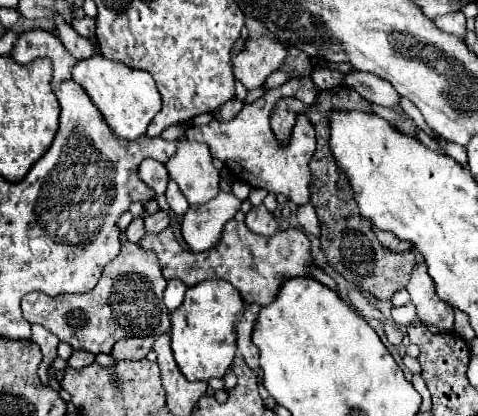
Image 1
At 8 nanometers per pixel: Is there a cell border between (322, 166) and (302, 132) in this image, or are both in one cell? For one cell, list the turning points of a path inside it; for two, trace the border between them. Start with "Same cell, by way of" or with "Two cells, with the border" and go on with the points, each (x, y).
Two cells, with the border (304, 113), (306, 113), (314, 127), (316, 141), (314, 155), (309, 161), (311, 172), (309, 203)

